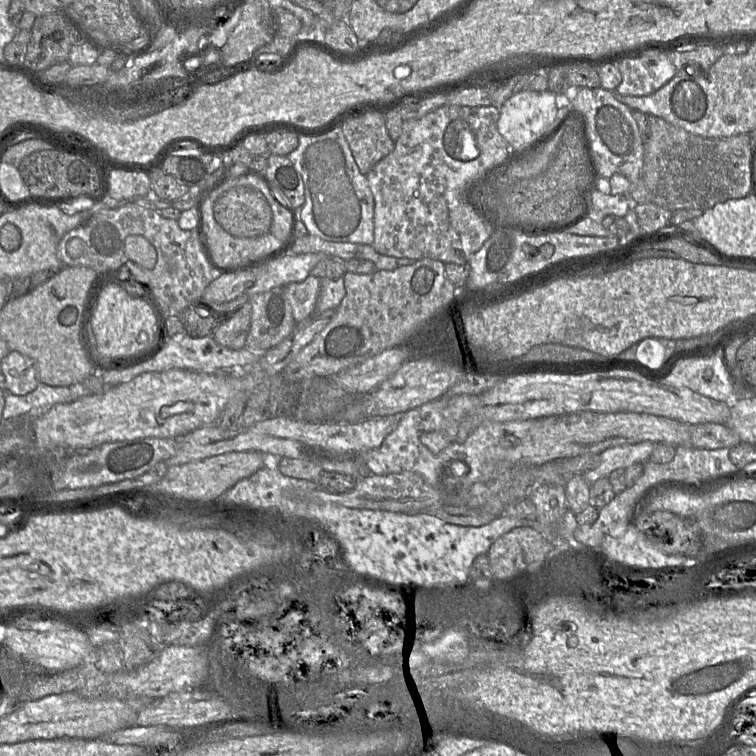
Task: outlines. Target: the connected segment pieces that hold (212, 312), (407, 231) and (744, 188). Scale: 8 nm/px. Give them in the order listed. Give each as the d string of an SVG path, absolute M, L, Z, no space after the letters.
M246 293L224 303L210 302L202 297L189 305L179 315L183 328L190 337L211 335L213 330L249 301Z
M444 105L420 119L403 121L402 133L392 152L368 173L374 198L374 242L381 254L419 260L431 258L443 263L465 264L495 230L496 225L482 216L465 193L468 183L513 152L497 129L500 110L493 105L468 107Z
M649 115L649 125L643 166L644 186L650 193L649 202L671 211L706 211L718 203L744 198L754 192L753 148L749 133L706 138L653 115Z

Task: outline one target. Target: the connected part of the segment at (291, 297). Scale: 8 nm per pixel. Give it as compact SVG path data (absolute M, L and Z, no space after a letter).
M309 275L302 282L290 283L284 287L295 323L306 320L314 313L320 293L320 284L320 278Z

